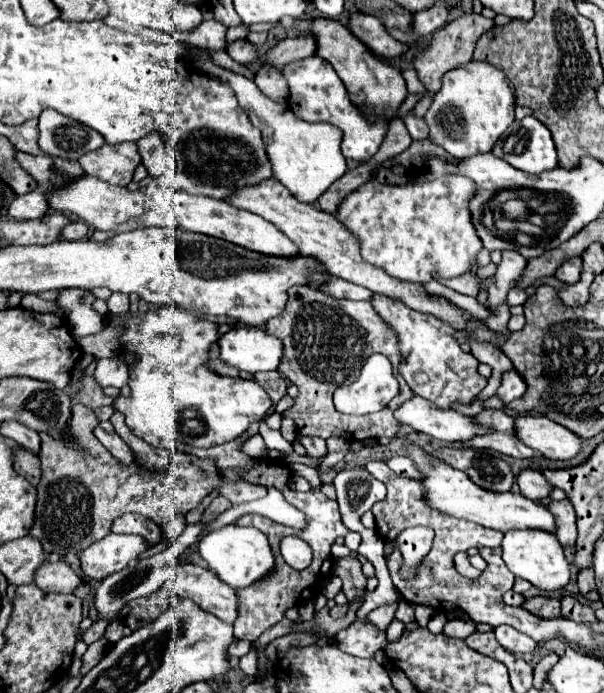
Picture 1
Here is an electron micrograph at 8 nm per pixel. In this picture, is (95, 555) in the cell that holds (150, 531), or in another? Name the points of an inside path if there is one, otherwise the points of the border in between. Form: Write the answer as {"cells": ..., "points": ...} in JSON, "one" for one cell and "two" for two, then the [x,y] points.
{"cells":"two","points":[[111,532],[115,532],[116,534],[135,534],[141,536],[146,541],[147,549]]}

